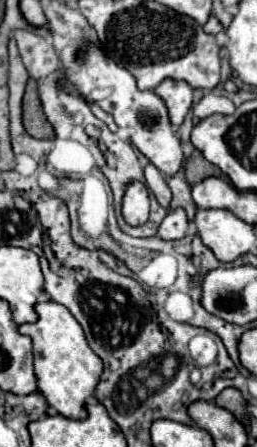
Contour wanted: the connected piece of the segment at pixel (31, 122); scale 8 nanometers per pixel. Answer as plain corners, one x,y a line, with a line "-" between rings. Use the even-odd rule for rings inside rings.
29,78
27,86
25,86
25,94
23,94
23,126
27,130
29,136
33,138
43,138
43,140
53,140
53,128
51,124
45,120
43,112
41,112
41,102
39,102
39,94
37,94
37,84
33,78

